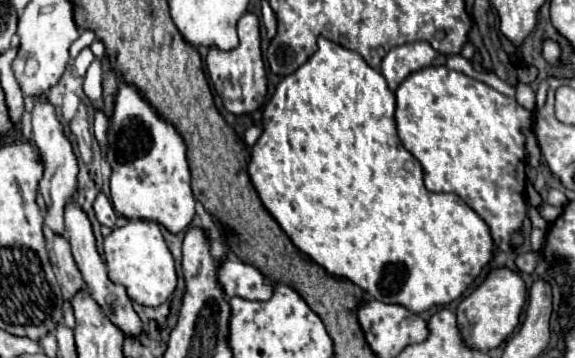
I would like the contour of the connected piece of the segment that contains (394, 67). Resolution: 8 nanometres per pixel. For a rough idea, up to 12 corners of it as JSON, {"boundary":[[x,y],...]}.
{"boundary":[[426,42],[392,48],[382,76],[394,92],[412,72],[436,66],[440,54]]}

